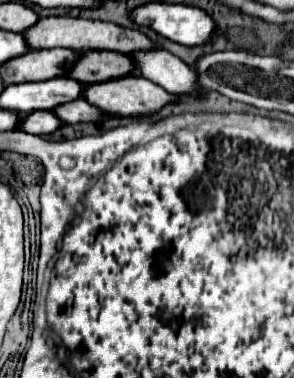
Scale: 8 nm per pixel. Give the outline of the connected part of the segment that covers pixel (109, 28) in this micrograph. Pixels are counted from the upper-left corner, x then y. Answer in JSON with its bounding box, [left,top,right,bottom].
[24,16,154,54]

